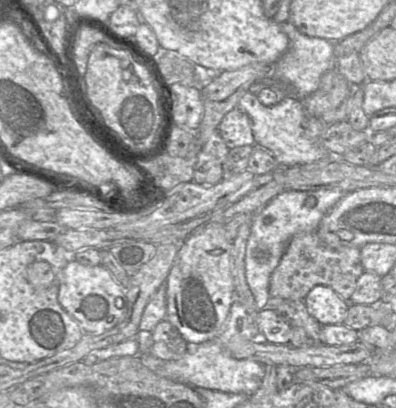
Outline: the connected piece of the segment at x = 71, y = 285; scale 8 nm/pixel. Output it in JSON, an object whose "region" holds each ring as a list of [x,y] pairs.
{"region":[[[72,255],[63,269],[57,298],[84,333],[102,334],[123,321],[127,314],[125,293],[107,269],[102,265],[83,265],[72,259]]]}

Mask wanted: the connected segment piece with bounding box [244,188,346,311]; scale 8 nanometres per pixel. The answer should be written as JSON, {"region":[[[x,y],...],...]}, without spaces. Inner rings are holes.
{"region":[[[319,188],[308,191],[285,190],[254,213],[245,251],[245,276],[254,296],[257,310],[267,306],[269,283],[290,239],[298,233],[317,230],[323,216],[345,195],[340,188]]]}

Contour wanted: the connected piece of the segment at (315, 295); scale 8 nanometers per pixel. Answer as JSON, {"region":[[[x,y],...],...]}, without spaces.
{"region":[[[325,285],[314,286],[304,298],[304,303],[309,314],[322,326],[343,324],[351,304]]]}

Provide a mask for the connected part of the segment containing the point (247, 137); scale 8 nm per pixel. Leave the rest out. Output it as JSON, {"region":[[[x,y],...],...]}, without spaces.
{"region":[[[237,107],[223,117],[218,133],[228,149],[255,144],[250,119]]]}

